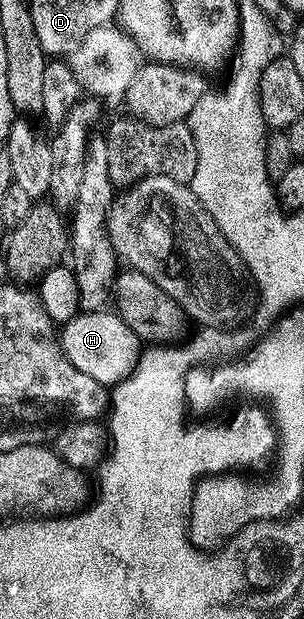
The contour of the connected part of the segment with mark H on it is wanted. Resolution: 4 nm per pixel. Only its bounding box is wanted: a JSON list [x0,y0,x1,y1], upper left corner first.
[60,311,140,387]

